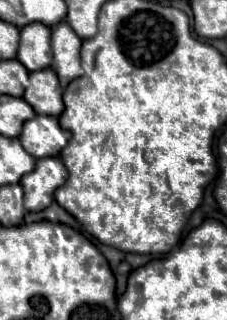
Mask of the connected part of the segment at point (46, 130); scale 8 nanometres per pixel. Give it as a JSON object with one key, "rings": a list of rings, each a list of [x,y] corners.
{"rings":[[[37,115],[23,125],[23,145],[35,159],[57,157],[71,139],[71,133],[61,129],[57,117]]]}

